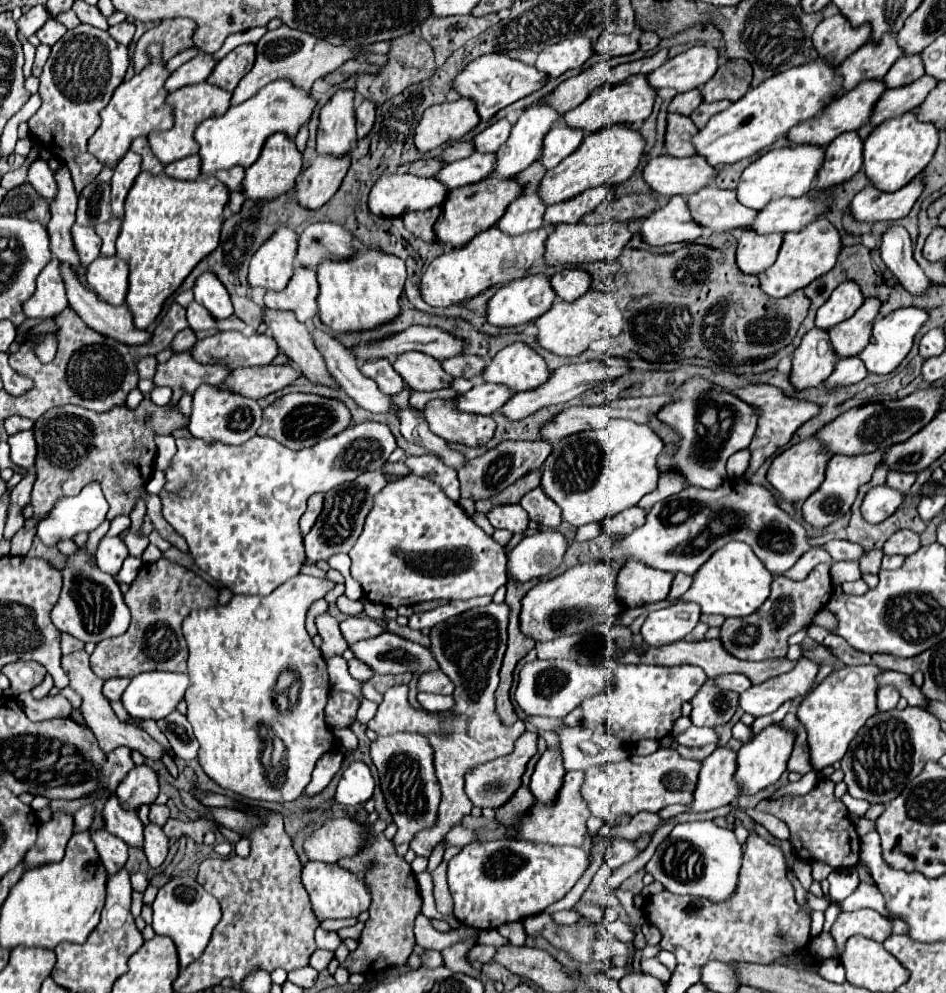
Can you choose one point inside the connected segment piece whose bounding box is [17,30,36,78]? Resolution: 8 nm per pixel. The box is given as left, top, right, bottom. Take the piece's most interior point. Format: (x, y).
(29, 50)

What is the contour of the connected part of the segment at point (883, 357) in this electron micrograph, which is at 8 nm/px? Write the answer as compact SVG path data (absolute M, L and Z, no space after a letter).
M916 307L898 309L896 313L890 313L886 317L880 317L878 321L874 321L870 343L858 355L864 361L864 367L868 369L868 373L874 373L874 375L892 373L902 363L902 359L908 355L908 351L912 349L912 339L926 321L928 321L928 313L924 309L916 309Z

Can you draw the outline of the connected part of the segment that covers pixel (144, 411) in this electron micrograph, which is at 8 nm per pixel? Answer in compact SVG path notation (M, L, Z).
M144 399L138 411L130 411L128 407L112 409L110 413L90 413L90 409L64 405L58 409L50 409L44 417L40 417L34 425L34 435L38 443L36 457L36 485L32 491L32 507L34 513L46 515L52 511L58 499L72 497L82 491L84 485L96 481L102 485L104 497L110 503L110 511L106 519L114 519L116 515L130 515L136 499L146 497L148 517L152 519L154 529L170 541L182 553L188 553L186 541L172 533L170 523L162 517L160 499L156 495L146 493L146 483L154 469L156 459L156 443L154 435L164 433L170 435L174 429L182 427L182 415L178 409L156 407L150 399Z

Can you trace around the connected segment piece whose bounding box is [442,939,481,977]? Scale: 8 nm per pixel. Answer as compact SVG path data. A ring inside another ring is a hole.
M464 939L460 943L454 943L450 947L446 947L442 951L442 957L444 957L444 965L452 971L460 971L460 973L466 973L466 975L474 975L479 977L481 972L476 969L472 969L470 963L468 963L468 951L474 947L474 943L478 943L476 939Z

